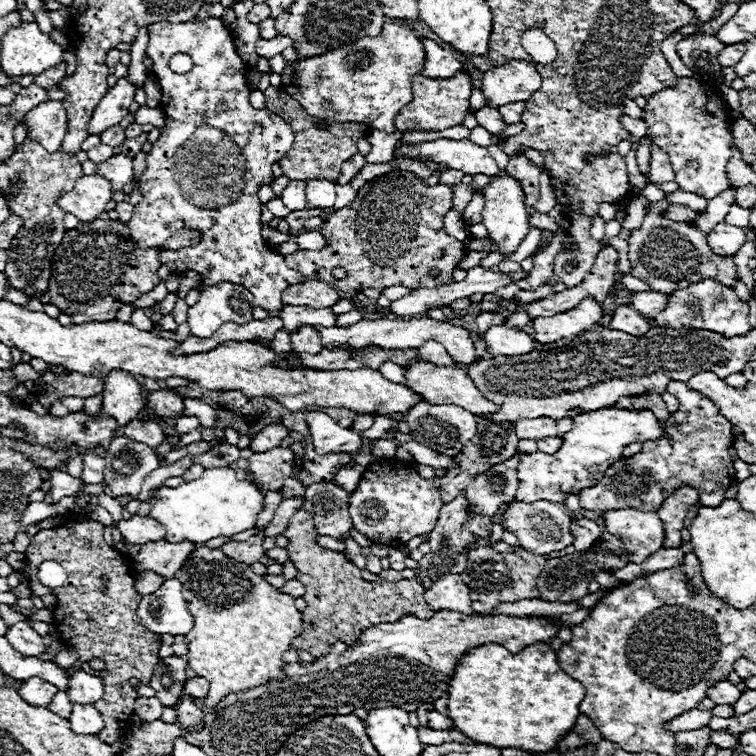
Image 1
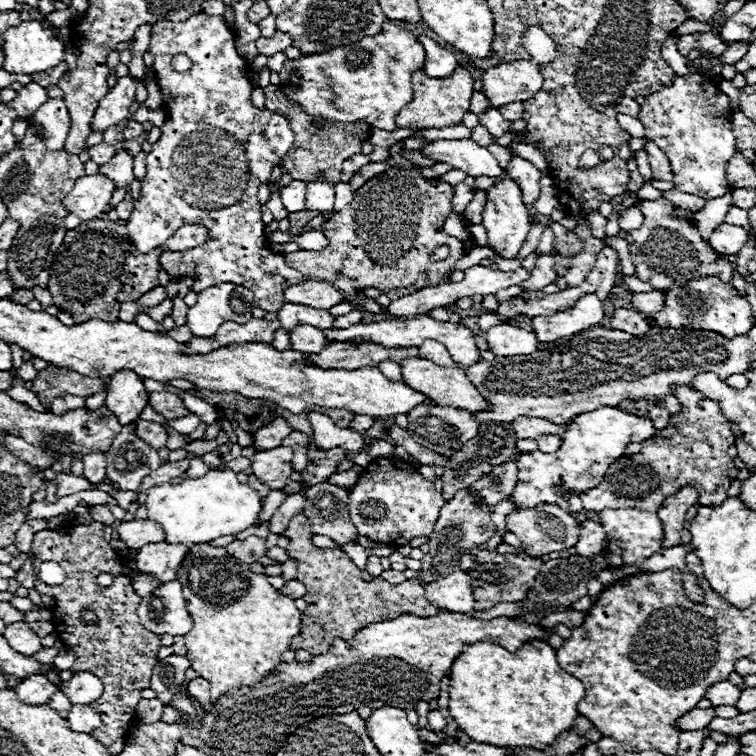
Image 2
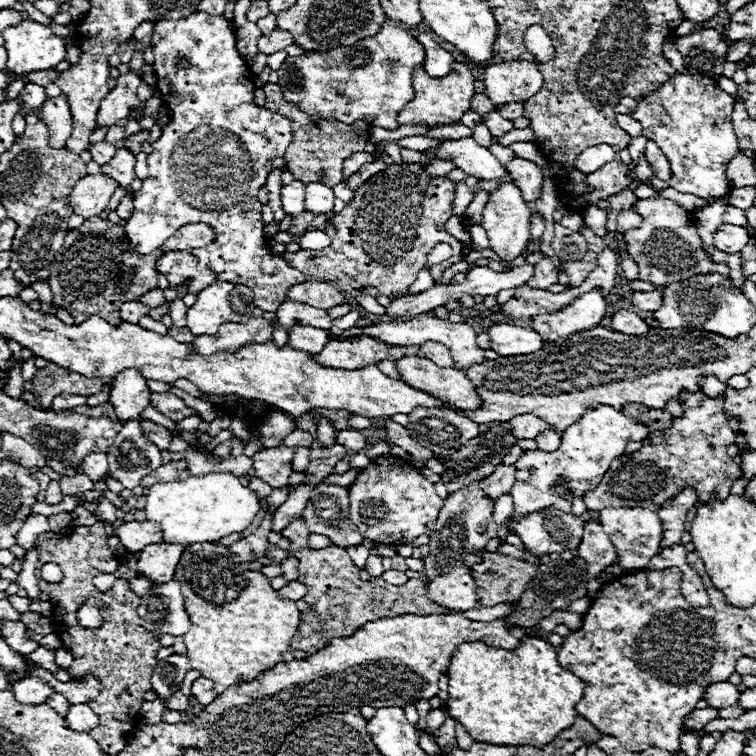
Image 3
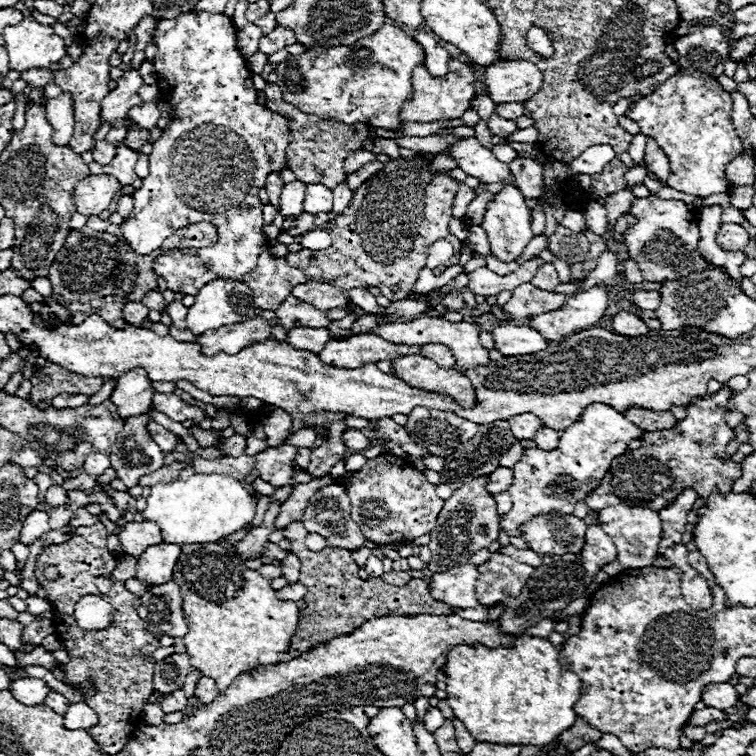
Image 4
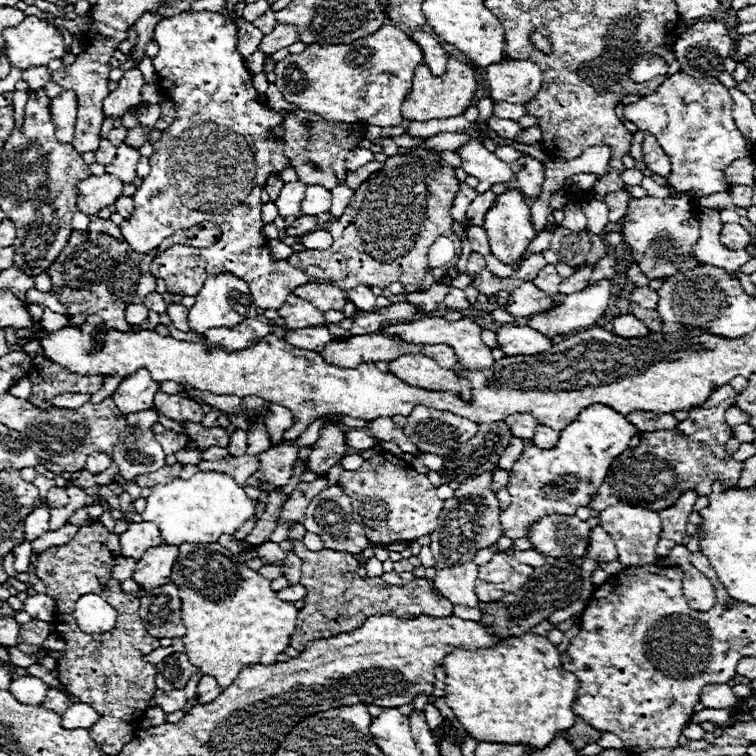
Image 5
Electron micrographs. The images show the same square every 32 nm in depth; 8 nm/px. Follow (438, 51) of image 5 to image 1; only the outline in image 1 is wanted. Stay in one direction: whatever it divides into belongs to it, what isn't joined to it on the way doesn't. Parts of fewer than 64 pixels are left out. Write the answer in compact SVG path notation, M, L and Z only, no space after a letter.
M420 38L420 42L424 44L424 50L426 50L426 62L424 62L424 70L422 70L424 76L450 78L462 68L462 64L452 56L452 52L440 48L434 40Z

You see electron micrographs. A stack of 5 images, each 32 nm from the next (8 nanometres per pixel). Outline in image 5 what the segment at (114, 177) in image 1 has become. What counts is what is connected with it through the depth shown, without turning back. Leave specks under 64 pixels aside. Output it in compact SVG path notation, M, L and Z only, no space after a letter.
M120 144L116 160L112 164L106 164L106 172L124 180L124 184L130 184L136 178L136 164L138 164L140 156L142 154L138 148L128 146L128 144Z

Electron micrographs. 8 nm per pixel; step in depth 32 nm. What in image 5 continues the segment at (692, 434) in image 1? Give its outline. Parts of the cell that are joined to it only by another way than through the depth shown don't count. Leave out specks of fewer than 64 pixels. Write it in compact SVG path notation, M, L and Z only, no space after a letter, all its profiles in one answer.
M732 386L718 388L704 408L690 412L690 416L674 430L642 432L640 446L624 450L612 462L612 468L600 486L592 508L600 512L616 504L640 504L642 508L660 512L670 508L670 504L674 504L676 498L686 490L696 490L698 496L708 496L714 480L734 486L740 480L744 464L732 460L724 450L732 436L732 428L726 424L724 412L736 404L736 396L738 394Z

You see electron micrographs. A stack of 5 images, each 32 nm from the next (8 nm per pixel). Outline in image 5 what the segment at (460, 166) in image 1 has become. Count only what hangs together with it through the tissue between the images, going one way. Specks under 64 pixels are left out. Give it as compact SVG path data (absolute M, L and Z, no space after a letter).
M472 140L470 144L456 150L462 158L462 168L466 174L476 176L480 180L482 192L490 190L494 184L506 184L514 178L514 172L510 164L496 158L496 154L488 152L478 140Z

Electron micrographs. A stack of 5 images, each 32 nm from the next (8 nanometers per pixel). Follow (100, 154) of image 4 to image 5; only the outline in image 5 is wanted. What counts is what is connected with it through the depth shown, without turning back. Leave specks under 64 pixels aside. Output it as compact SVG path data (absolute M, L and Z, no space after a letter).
M100 140L100 148L96 150L96 162L112 164L114 158L116 158L116 146L110 140Z

